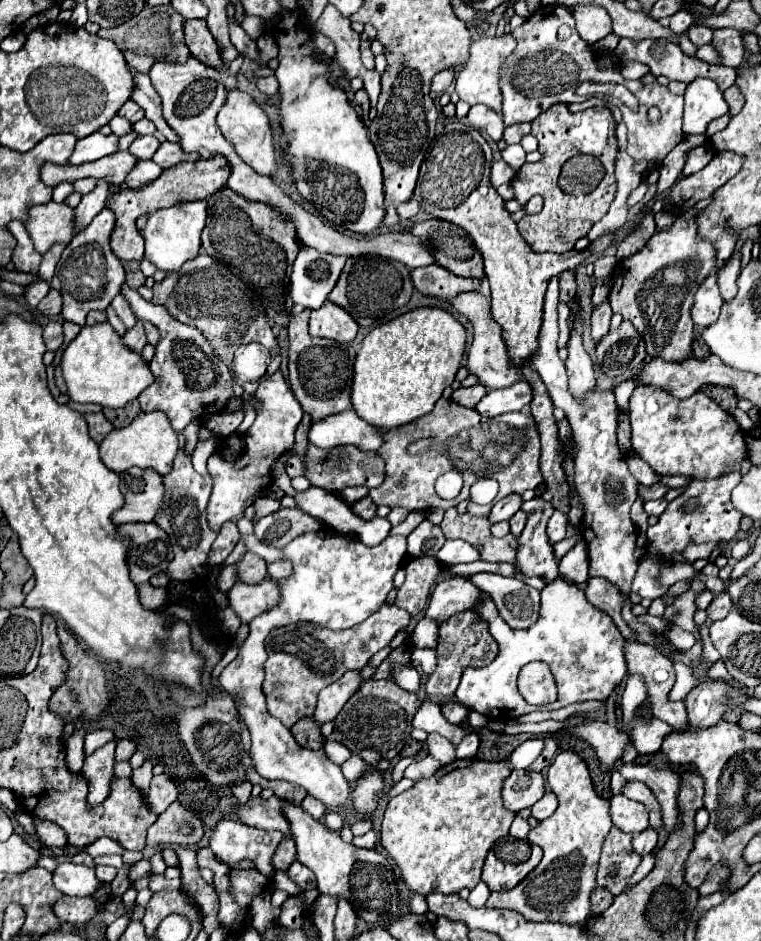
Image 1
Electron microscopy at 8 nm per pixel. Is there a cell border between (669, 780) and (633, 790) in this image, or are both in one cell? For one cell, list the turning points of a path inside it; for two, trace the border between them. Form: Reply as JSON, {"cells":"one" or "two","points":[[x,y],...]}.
{"cells":"two","points":[[628,781],[643,781],[643,784],[646,784],[651,789],[661,807],[663,826]]}

